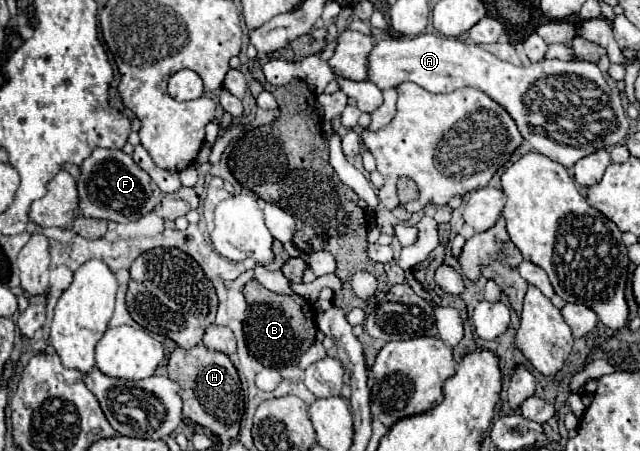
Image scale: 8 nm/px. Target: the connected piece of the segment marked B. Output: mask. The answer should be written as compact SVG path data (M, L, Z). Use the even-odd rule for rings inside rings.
M257 280L245 284L243 294L247 298L247 318L245 318L245 340L251 354L269 368L297 366L301 354L315 342L315 320L313 306L301 296L281 296L263 288Z

